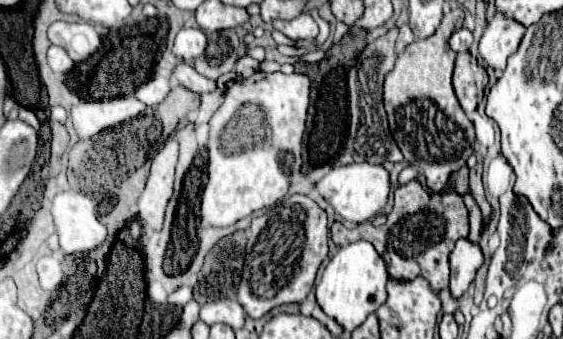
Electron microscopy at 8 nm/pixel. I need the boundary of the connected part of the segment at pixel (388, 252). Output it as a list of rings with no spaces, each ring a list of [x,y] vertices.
[[[410,181],[396,189],[394,209],[388,215],[388,221],[382,227],[374,227],[372,223],[360,223],[356,227],[344,227],[342,223],[332,225],[332,241],[338,247],[354,243],[358,239],[370,241],[376,251],[384,257],[388,265],[388,273],[394,279],[410,281],[416,275],[424,275],[434,289],[446,289],[450,277],[448,257],[454,249],[454,243],[464,235],[468,235],[468,209],[462,201],[462,195],[456,191],[432,193],[422,189],[418,181]]]

